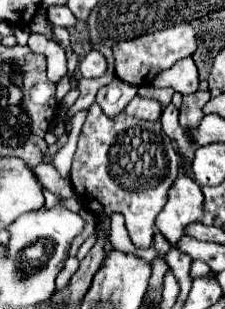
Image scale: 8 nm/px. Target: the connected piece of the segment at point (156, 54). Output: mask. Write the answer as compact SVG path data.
M177 23L157 31L155 35L141 35L137 39L131 41L123 41L117 43L113 47L113 55L115 55L115 73L121 81L141 87L141 85L151 85L151 81L155 79L155 75L163 69L169 69L175 61L193 55L197 49L196 35L193 27L188 23Z

